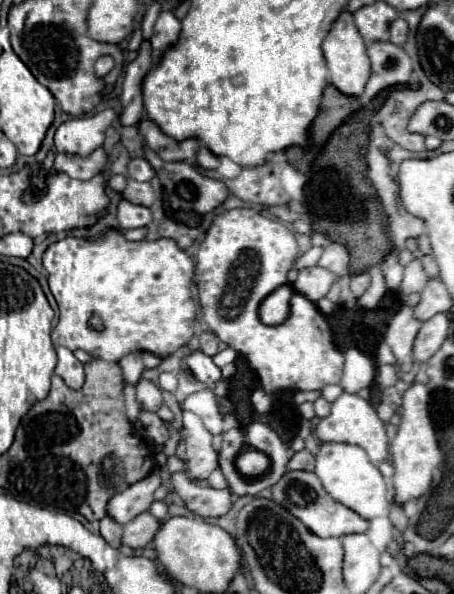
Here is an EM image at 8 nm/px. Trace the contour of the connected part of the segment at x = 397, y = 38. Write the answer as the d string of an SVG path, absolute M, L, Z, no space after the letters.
M399 17L391 23L391 39L389 41L395 45L403 45L407 41L407 33L409 33L409 25L403 17Z

